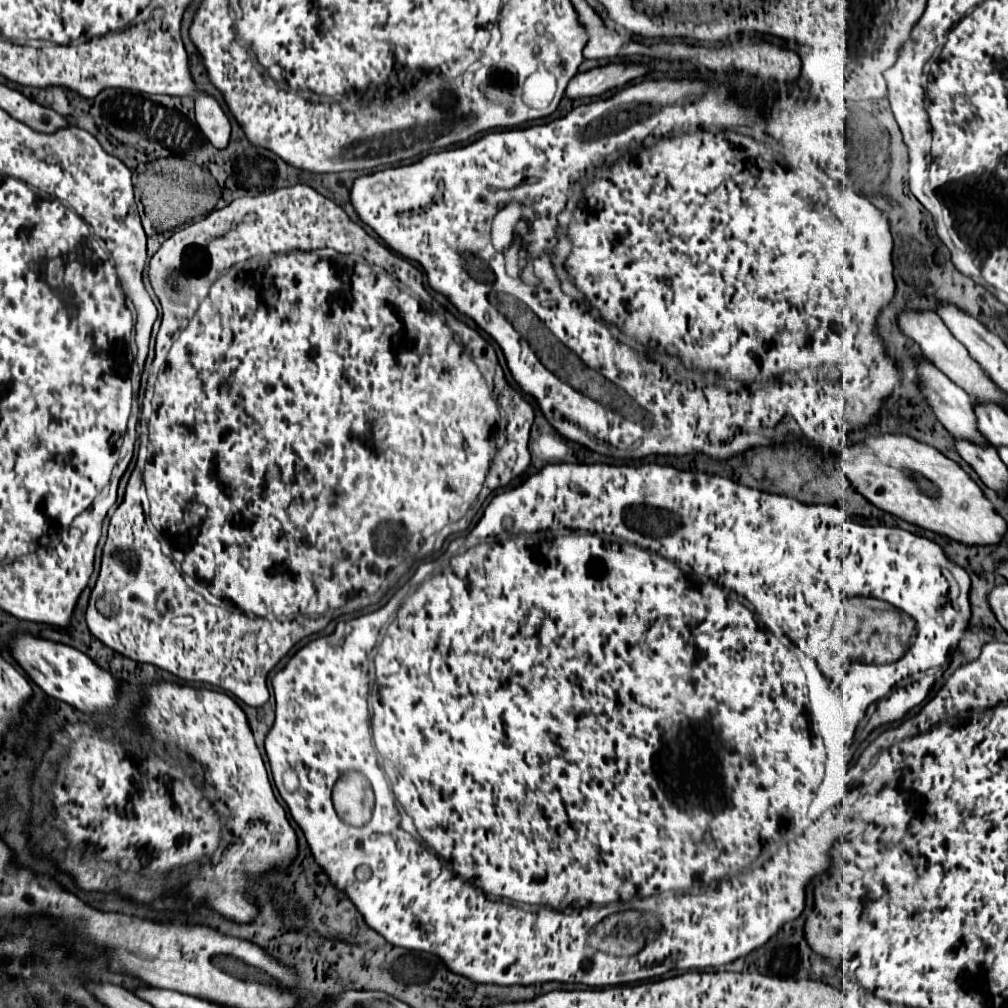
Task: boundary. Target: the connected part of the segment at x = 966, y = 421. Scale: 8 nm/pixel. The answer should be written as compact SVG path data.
M922 360L918 362L918 380L924 388L924 394L934 410L934 414L938 416L938 420L946 426L946 430L950 430L950 434L954 438L964 438L976 446L988 446L990 442L986 440L986 436L982 436L982 432L978 430L976 424L976 416L974 416L974 406L972 406L972 398L954 382L950 382L950 378L946 378L934 364Z

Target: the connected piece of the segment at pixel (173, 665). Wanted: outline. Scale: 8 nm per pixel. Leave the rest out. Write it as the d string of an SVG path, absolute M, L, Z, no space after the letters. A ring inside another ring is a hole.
M296 184L296 186L290 186L290 188L280 188L280 190L274 190L274 192L270 192L270 194L258 194L258 196L244 196L244 198L238 198L238 200L234 200L232 204L228 204L228 206L222 208L222 210L214 210L214 212L212 212L210 216L206 216L204 220L200 220L200 222L196 222L196 224L188 224L188 226L184 226L182 230L174 232L174 234L172 234L172 236L170 236L170 238L158 248L158 252L150 258L150 264L148 264L148 278L150 278L152 290L156 292L156 296L159 298L163 309L162 322L155 343L155 358L152 363L152 369L149 374L148 386L145 393L145 396L153 396L154 387L158 379L156 392L154 392L154 400L152 400L154 418L150 418L150 424L148 424L148 428L150 428L150 442L148 442L150 462L148 462L146 443L141 443L137 458L138 461L129 478L124 499L109 521L106 542L104 548L102 548L102 552L108 552L108 556L102 558L102 570L100 570L100 576L98 576L96 588L92 590L92 600L94 600L94 602L100 600L100 602L110 602L110 604L96 604L94 608L88 608L88 610L86 610L86 624L88 624L88 630L90 630L92 636L96 636L96 638L98 638L100 642L104 642L108 648L118 650L120 654L124 654L124 656L128 656L128 658L132 658L132 660L136 660L136 662L148 662L148 664L154 664L154 666L158 666L158 668L162 668L162 670L172 672L174 676L178 676L178 678L182 678L182 680L212 684L212 686L216 686L216 688L222 688L222 690L234 694L236 698L240 698L240 700L242 700L244 704L248 704L248 706L264 706L264 704L268 702L268 696L270 696L270 694L268 694L268 686L266 686L266 676L268 676L268 672L280 662L280 658L284 658L284 656L290 652L290 648L292 648L296 642L300 642L300 640L304 640L304 638L308 638L308 636L312 636L312 634L324 630L326 624L328 624L330 620L334 620L336 616L340 616L340 614L360 610L360 608L368 606L368 604L374 602L374 600L378 602L378 600L386 594L386 590L392 586L390 582L386 582L386 580L388 580L388 574L390 574L394 568L398 568L406 558L426 558L433 552L441 549L443 543L451 534L464 532L463 519L467 518L467 512L478 499L483 484L486 484L486 474L488 474L488 472L490 472L492 476L500 478L502 486L506 486L510 480L518 478L522 472L528 470L528 466L530 466L528 434L530 434L530 426L532 426L532 420L534 420L534 410L532 410L532 406L520 396L520 392L514 390L512 386L508 386L508 382L504 380L504 374L502 374L502 368L499 365L497 355L494 354L494 348L492 348L492 346L490 346L490 344L488 344L488 342L486 342L476 330L472 330L472 328L468 328L464 322L456 320L452 313L441 306L433 296L427 292L423 286L423 280L420 278L420 271L418 272L418 270L416 270L416 266L414 266L409 260L394 253L381 242L375 240L367 234L362 226L354 224L338 204L334 204L334 202L328 200L328 198L324 198L322 194L318 194L314 188L310 188L310 186L306 186L306 184ZM226 218L246 218L246 222L242 222L242 226L234 226L234 228L238 230L238 236L236 236L236 230L228 230L228 232L226 232ZM480 356L483 358L483 367L481 367L481 371L478 370L478 366L476 366L473 361L473 358L480 358ZM498 410L504 410L504 412L506 412L506 422L503 422L506 424L501 428L503 437L499 438L496 443L494 442L494 438L496 438L496 428L498 428L498 420L500 420ZM159 530L162 530L162 532L166 534L168 542L172 544L174 554L172 554L171 546L168 546L169 544L166 544L167 546L163 545L164 543L162 541L163 539L165 540L164 534ZM168 596L188 596L188 598L184 598L184 600L188 600L188 602L178 602L178 608L176 608L176 604L174 604L174 608L172 608L172 604L170 604L170 608L166 608L166 606L164 606L164 598L168 598Z

